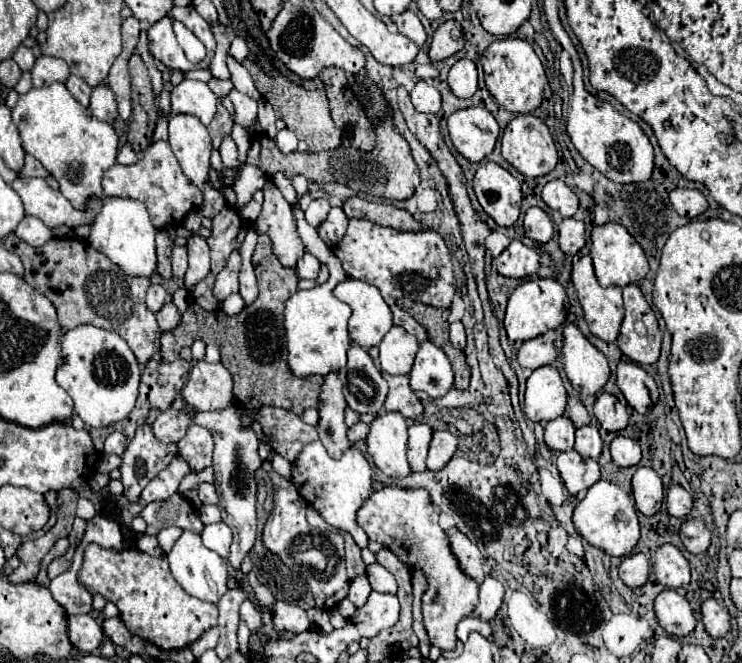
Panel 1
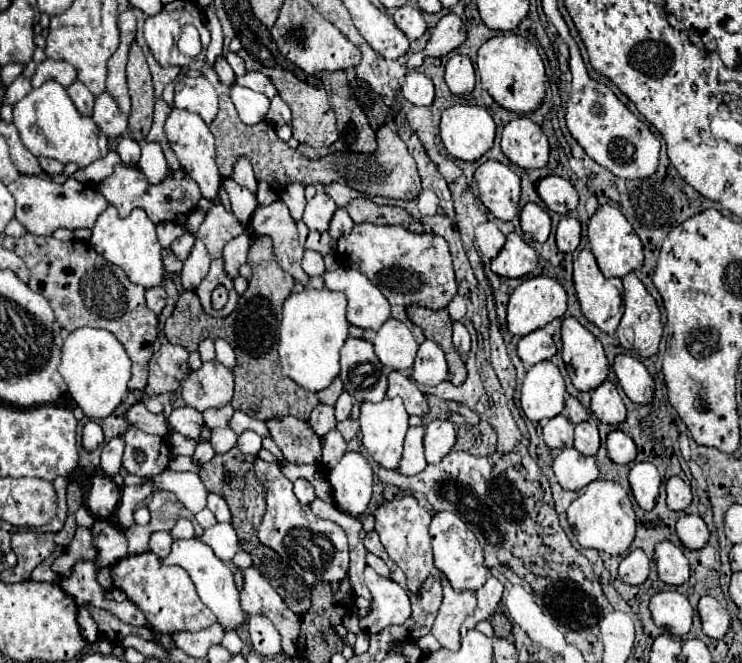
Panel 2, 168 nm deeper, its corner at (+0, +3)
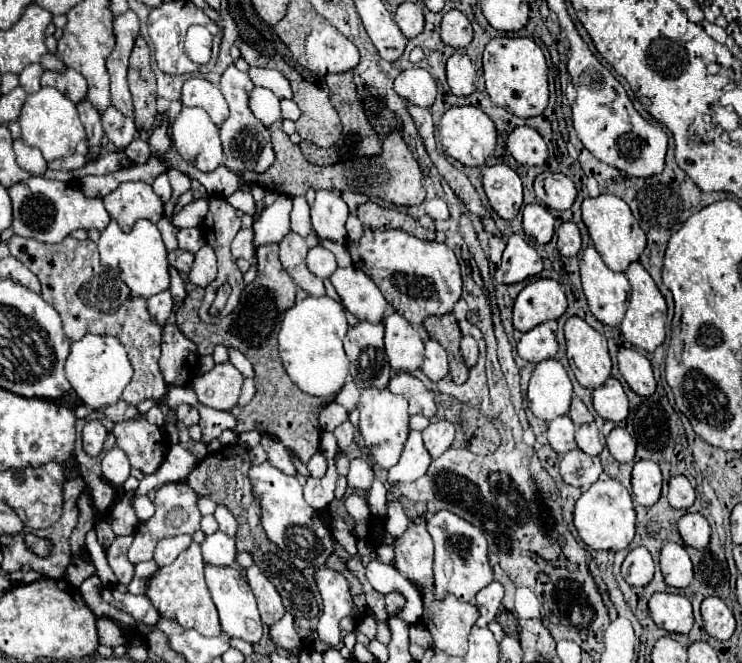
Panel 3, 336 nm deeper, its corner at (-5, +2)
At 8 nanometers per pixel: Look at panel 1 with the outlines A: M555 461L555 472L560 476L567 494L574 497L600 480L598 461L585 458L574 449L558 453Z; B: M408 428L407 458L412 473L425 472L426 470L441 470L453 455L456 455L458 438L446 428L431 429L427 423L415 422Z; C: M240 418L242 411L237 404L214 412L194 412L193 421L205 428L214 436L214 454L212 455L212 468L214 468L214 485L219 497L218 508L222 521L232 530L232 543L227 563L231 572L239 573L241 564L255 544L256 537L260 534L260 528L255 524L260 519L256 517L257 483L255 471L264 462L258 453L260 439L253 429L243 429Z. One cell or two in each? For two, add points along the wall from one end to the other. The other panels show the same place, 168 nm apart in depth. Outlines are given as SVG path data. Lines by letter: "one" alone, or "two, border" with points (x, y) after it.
A: one
B: two, border (434, 429), (425, 458), (425, 465), (428, 469)
C: one

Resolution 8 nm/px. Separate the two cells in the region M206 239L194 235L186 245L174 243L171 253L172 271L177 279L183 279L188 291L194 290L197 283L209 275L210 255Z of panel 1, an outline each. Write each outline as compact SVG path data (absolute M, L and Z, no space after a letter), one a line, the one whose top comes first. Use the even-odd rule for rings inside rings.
M194 235L187 239L188 270L183 278L184 287L188 291L194 290L197 283L209 275L210 255L209 245L206 239L200 235Z
M174 243L171 253L172 271L177 279L183 279L188 270L188 250L186 245Z

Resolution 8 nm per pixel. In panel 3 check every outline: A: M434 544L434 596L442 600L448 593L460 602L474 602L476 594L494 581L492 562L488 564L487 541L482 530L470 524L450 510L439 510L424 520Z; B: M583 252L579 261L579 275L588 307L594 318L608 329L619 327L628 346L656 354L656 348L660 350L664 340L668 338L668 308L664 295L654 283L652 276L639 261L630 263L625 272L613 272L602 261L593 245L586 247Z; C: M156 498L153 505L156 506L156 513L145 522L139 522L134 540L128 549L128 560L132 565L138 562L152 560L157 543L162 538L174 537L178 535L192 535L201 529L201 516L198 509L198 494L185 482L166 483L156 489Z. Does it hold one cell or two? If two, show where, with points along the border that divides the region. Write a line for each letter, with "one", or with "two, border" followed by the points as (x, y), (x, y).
A: one
B: two, border (625, 272), (630, 291), (628, 293), (625, 313), (619, 326)
C: one

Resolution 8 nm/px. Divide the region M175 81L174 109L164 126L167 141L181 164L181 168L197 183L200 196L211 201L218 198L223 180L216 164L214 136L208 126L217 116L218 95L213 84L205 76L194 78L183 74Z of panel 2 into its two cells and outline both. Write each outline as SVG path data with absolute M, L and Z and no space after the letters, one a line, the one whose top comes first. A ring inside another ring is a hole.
M185 76L175 80L173 108L191 111L201 116L207 126L218 112L218 95L213 84L205 76Z
M174 108L165 122L164 129L167 141L181 164L181 168L197 183L200 196L208 201L217 199L223 178L216 164L214 136L207 123L197 113Z

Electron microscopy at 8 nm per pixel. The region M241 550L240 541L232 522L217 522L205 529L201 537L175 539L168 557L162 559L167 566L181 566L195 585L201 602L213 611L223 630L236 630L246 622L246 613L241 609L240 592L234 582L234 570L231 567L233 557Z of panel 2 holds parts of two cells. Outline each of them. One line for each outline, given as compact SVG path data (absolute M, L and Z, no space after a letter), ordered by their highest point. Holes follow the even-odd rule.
M217 522L205 529L201 541L213 549L215 555L226 563L231 563L240 548L240 541L232 522Z
M194 536L190 539L175 539L171 552L167 558L162 559L162 563L167 566L181 566L189 574L197 590L197 596L213 611L223 630L236 630L246 622L246 613L241 609L240 592L235 586L231 563L221 561L213 549L201 541L201 538Z

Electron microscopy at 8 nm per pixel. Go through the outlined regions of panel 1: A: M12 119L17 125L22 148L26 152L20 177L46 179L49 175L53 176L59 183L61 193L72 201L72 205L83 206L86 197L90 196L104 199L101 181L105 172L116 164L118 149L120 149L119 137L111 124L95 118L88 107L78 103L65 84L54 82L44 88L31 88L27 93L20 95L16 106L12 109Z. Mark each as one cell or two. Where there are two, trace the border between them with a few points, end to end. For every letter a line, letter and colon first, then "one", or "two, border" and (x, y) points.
A: two, border (26, 154), (33, 155), (50, 174)

